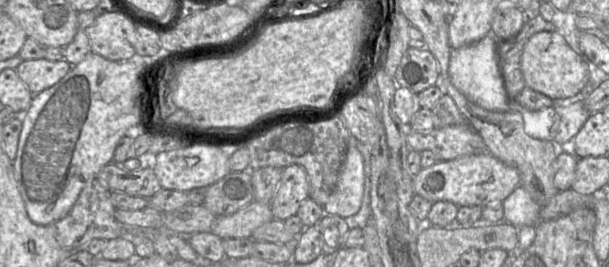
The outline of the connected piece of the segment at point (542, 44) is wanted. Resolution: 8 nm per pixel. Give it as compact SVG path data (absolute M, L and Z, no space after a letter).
M541 31L525 44L521 56L525 84L553 100L553 107L569 106L592 79L585 57L575 52L556 31Z

